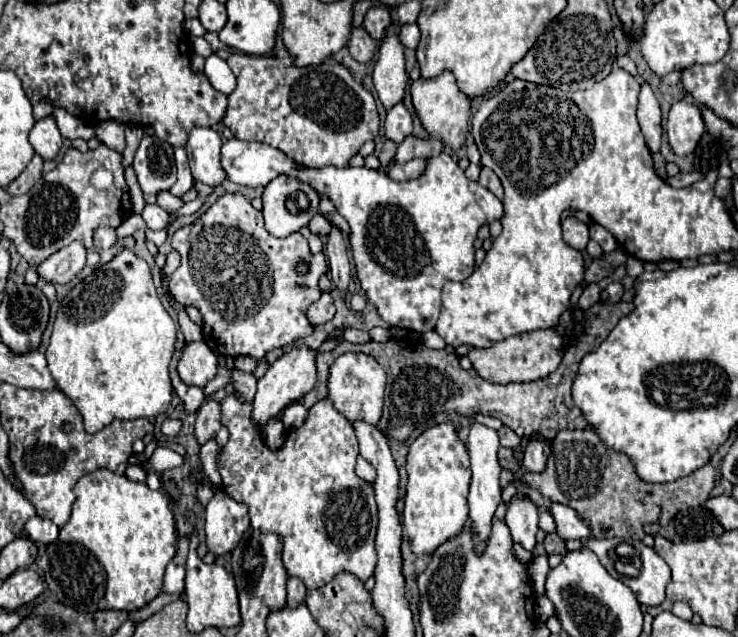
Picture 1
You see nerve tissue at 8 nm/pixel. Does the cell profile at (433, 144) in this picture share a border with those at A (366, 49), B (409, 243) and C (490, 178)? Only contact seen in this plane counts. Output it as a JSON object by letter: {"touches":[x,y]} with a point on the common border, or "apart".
{"A":"apart","B":{"touches":[434,155]},"C":"apart"}

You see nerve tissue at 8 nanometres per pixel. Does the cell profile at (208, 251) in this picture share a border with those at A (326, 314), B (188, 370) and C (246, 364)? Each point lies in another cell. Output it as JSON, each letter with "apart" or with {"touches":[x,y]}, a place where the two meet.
{"A":{"touches":[308,309]},"B":{"touches":[210,347]},"C":{"touches":[250,356]}}

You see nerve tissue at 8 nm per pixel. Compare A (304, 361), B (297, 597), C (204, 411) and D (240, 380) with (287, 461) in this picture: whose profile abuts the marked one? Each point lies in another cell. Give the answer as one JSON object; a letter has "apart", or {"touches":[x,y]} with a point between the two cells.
{"A":{"touches":[252,417]},"B":{"touches":[301,580]},"C":{"touches":[221,414]},"D":{"touches":[240,396]}}

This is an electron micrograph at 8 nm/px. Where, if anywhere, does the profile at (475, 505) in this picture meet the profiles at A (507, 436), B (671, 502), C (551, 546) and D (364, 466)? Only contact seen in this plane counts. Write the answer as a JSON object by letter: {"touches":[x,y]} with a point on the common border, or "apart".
{"A":{"touches":[498,438]},"B":{"touches":[498,457]},"C":"apart","D":"apart"}

